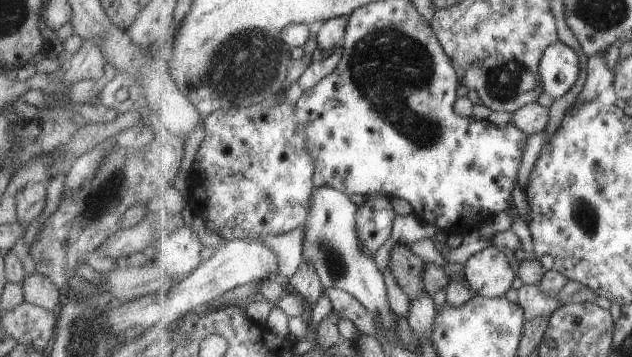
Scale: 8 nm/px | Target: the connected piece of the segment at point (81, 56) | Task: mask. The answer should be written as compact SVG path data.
M81 40L79 49L71 55L70 68L60 72L65 85L86 78L97 80L103 75L103 66L106 62L98 46L91 40Z

